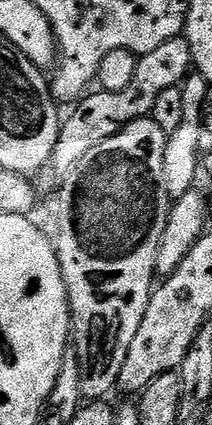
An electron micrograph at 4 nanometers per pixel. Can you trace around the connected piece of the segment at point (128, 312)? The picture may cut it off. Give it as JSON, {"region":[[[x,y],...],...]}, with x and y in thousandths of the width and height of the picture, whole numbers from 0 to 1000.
{"region":[[[712,278],[637,282],[613,287],[538,325],[500,325],[500,334],[443,344],[368,391],[325,400],[321,412],[297,416],[283,442],[283,492],[264,499],[264,555],[255,546],[255,572],[274,616],[292,635],[292,654],[321,675],[321,725],[340,732],[340,776],[330,784],[335,807],[349,812],[349,835],[368,842],[368,908],[377,929],[401,944],[472,946],[509,932],[557,906],[557,880],[575,880],[575,861],[594,854],[594,833],[613,833],[613,805],[632,805],[632,786],[651,786],[651,767],[670,767],[670,746],[689,741],[689,720],[708,711],[726,685],[717,656],[741,656],[745,642],[736,619],[745,616],[745,588],[764,569],[764,541],[783,541],[783,513],[802,487],[802,468],[783,447],[783,412],[769,400],[769,374],[778,369],[788,325],[797,313],[745,296]]]}

